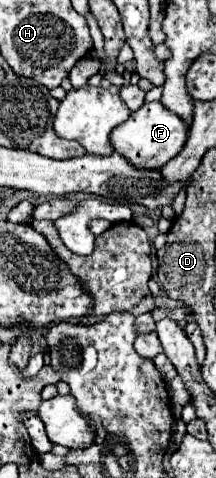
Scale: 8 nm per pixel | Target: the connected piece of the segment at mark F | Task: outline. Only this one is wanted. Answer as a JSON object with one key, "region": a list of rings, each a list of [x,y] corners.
{"region":[[[161,101],[145,103],[141,109],[129,115],[123,125],[117,125],[111,133],[111,143],[117,153],[127,157],[131,163],[139,165],[141,169],[157,169],[171,161],[185,145],[189,137],[189,123],[181,119],[177,113],[163,107]]]}

